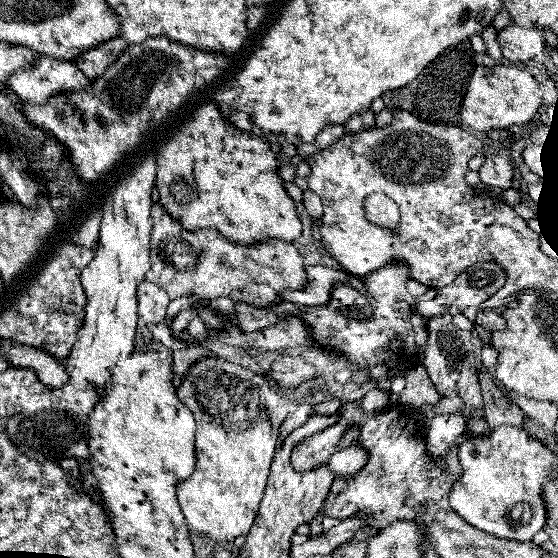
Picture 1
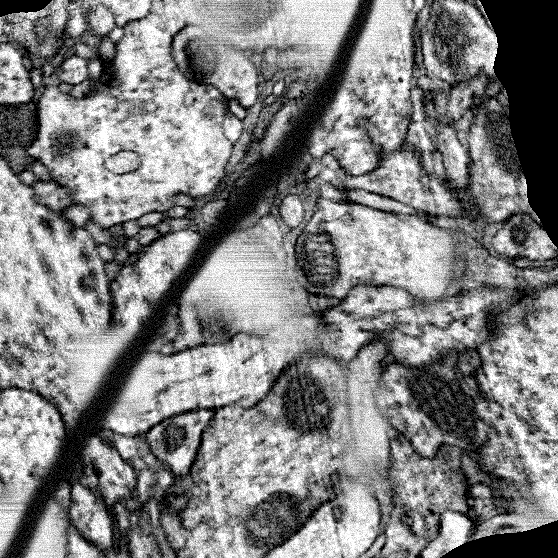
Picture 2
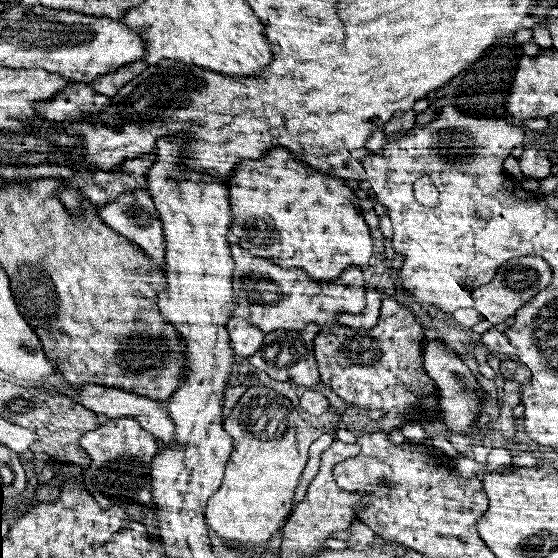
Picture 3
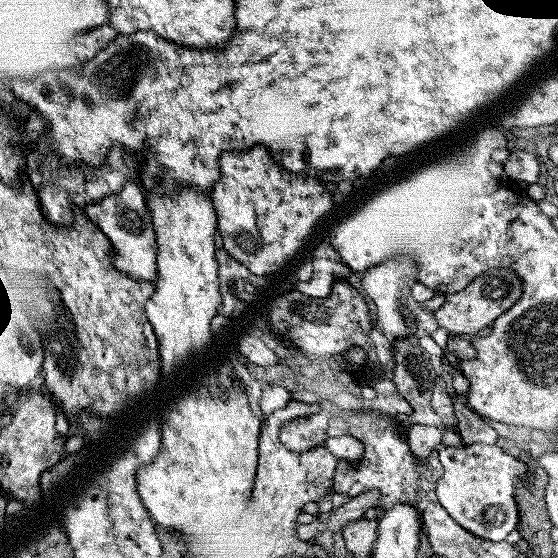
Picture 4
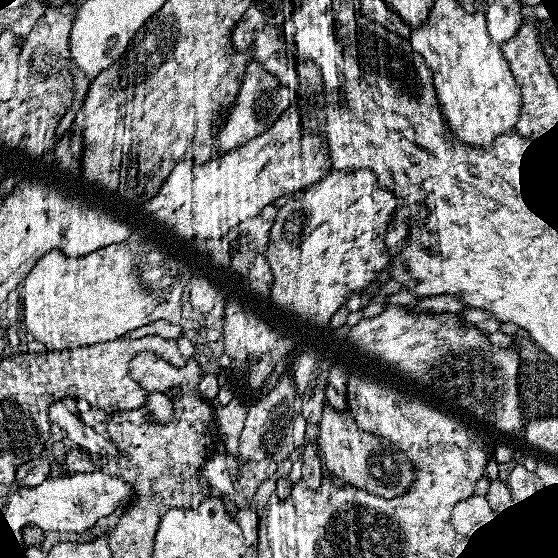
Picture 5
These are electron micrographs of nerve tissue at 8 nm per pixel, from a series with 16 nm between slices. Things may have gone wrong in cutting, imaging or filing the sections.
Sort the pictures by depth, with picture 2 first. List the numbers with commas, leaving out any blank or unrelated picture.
2, 3, 5, 1, 4

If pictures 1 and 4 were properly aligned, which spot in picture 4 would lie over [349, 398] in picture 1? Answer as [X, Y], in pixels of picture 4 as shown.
[322, 394]

